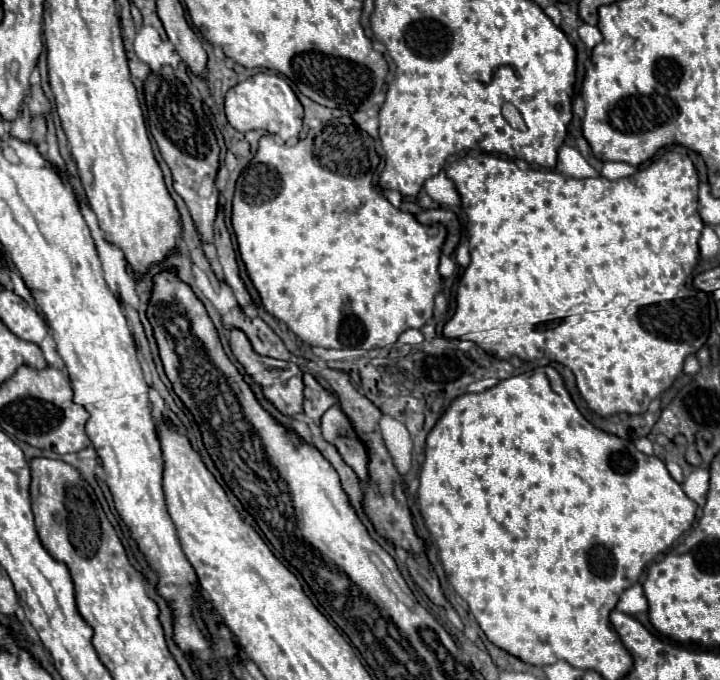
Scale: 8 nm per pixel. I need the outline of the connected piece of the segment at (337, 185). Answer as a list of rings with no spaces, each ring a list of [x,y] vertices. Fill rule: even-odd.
[[[338,117],[338,119],[330,119],[326,123],[320,123],[318,127],[312,127],[306,141],[298,141],[298,145],[292,145],[292,147],[278,145],[274,141],[274,137],[264,135],[260,139],[254,159],[246,165],[246,169],[240,173],[240,177],[236,181],[236,193],[234,193],[234,203],[232,203],[232,227],[234,227],[236,239],[238,239],[238,251],[244,261],[244,267],[248,271],[248,277],[252,279],[252,285],[260,293],[262,307],[270,315],[274,315],[276,319],[286,323],[288,329],[294,331],[294,335],[308,345],[318,345],[318,347],[326,347],[326,349],[386,347],[386,345],[396,343],[396,339],[402,331],[412,329],[412,327],[422,327],[432,317],[434,295],[440,289],[438,261],[440,261],[442,243],[446,239],[446,229],[444,229],[444,225],[440,225],[436,229],[424,227],[416,221],[414,215],[400,211],[386,197],[382,197],[372,187],[372,175],[374,175],[374,169],[378,167],[378,161],[380,159],[374,149],[372,137],[368,137],[368,141],[366,141],[350,117]]]

